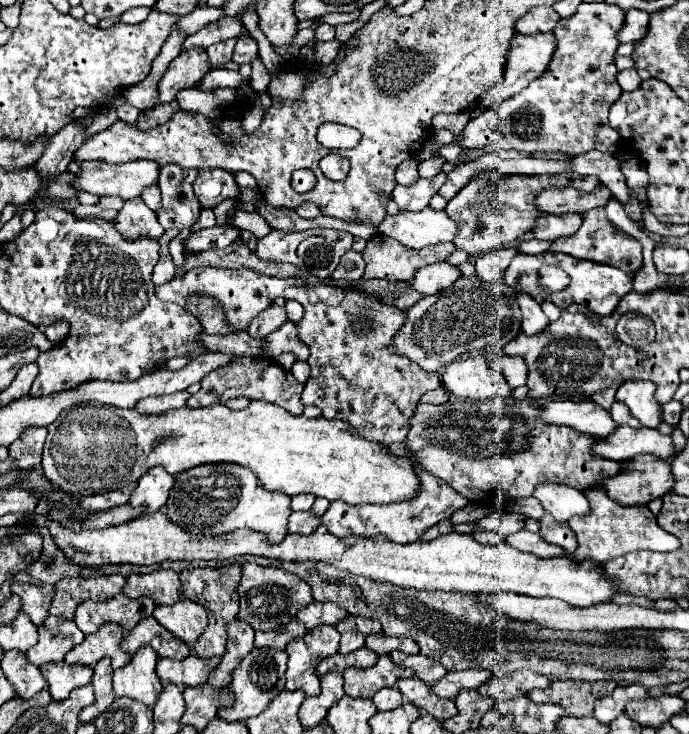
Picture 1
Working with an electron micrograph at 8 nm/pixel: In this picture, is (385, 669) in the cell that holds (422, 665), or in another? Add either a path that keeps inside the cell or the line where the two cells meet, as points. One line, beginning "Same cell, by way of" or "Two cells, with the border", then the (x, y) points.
Two cells, with the border (389, 655), (391, 657), (391, 660), (393, 660), (393, 662), (396, 665), (412, 668), (414, 670), (414, 675)

